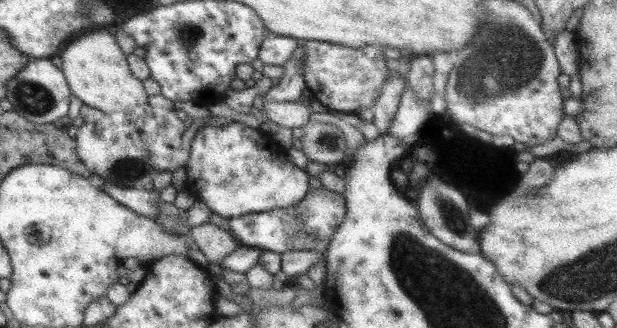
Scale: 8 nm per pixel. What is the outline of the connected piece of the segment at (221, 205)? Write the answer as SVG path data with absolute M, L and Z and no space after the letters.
M236 121L228 125L199 127L191 138L184 169L189 194L205 203L213 213L227 219L293 207L310 189L308 173L287 159L286 149L272 142L263 131Z

